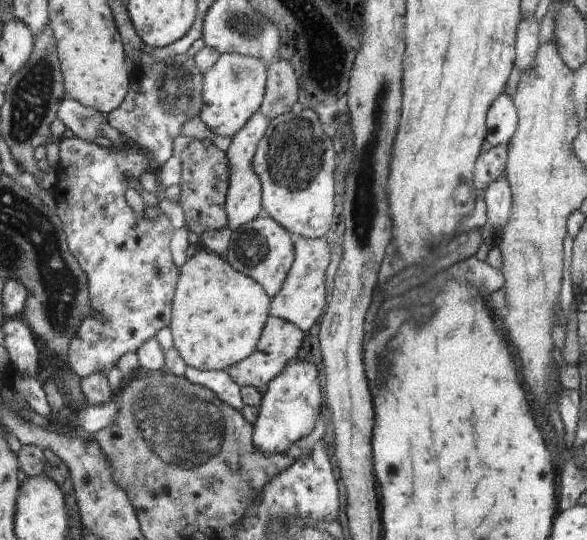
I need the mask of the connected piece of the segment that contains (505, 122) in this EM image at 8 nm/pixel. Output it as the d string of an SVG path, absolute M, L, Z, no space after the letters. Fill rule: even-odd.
M503 91L487 115L487 137L493 146L509 144L516 133L519 111L511 96Z

